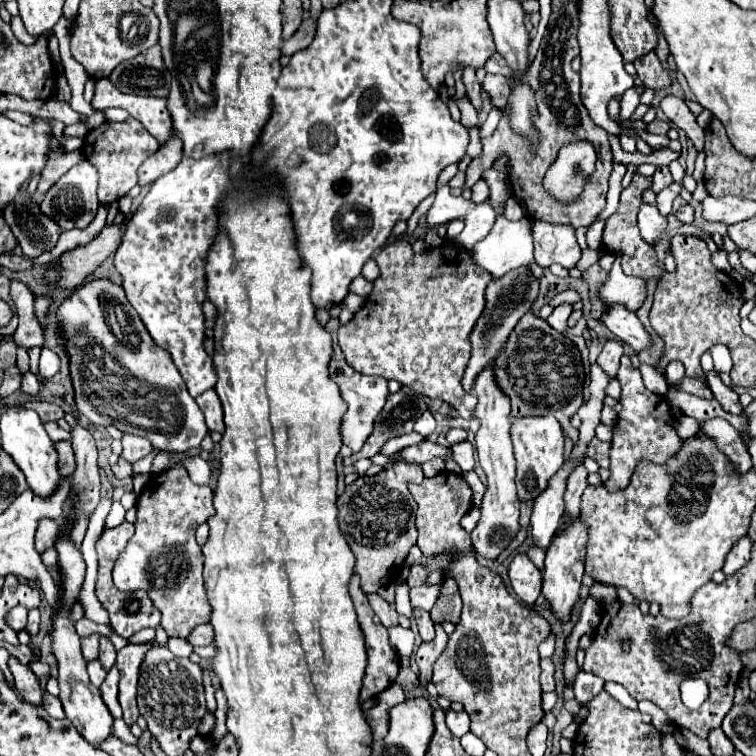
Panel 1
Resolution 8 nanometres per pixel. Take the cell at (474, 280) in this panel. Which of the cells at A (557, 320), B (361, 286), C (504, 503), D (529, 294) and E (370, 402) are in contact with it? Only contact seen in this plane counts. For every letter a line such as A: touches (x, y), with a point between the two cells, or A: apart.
A: apart
B: touches (370, 292)
C: touches (476, 402)
D: touches (469, 339)
E: touches (364, 373)

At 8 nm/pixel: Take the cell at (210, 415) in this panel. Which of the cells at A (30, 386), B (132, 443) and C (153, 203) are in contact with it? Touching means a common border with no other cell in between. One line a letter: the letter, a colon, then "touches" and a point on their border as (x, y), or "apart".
A: apart
B: apart
C: touches (202, 392)

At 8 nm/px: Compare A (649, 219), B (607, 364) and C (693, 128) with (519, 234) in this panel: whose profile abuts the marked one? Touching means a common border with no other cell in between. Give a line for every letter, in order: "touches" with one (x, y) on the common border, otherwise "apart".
A: apart
B: apart
C: apart

